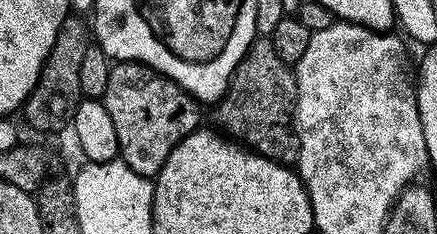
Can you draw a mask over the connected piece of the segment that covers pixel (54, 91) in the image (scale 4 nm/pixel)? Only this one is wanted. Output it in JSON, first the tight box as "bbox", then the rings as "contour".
{"bbox":[23,17,91,131],"contour":[[[70,17],[63,21],[59,33],[55,37],[55,45],[51,45],[51,53],[41,70],[35,89],[25,100],[23,116],[37,131],[57,131],[60,127],[68,128],[73,121],[76,107],[83,100],[79,89],[79,69],[83,56],[91,46],[91,27],[81,17]]]}

